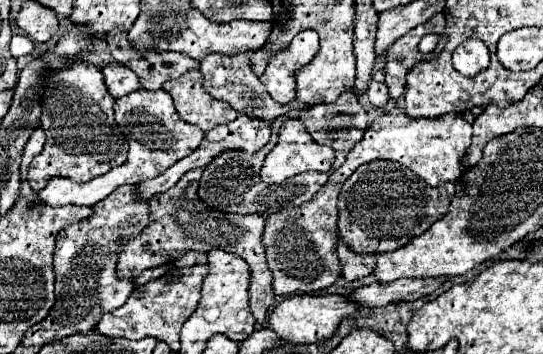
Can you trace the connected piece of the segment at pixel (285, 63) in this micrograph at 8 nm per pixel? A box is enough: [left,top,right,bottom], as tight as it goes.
[259,30,319,104]

